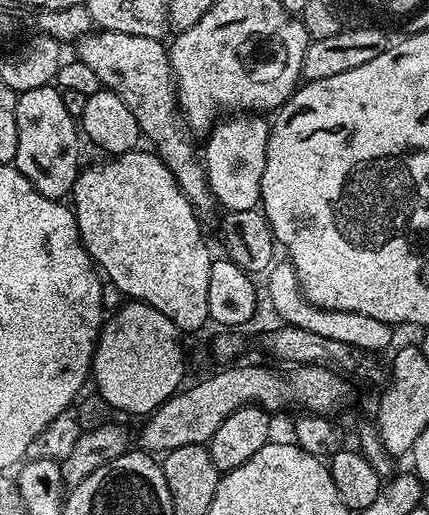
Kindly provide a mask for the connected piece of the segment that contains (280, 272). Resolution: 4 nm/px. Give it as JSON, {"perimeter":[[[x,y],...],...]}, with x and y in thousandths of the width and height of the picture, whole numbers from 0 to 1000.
{"perimeter":[[[636,511],[620,530],[620,542],[625,542],[625,583],[634,588],[636,602],[655,614],[662,629],[683,629],[704,641],[723,641],[723,649],[744,649],[751,656],[779,656],[779,664],[807,664],[807,672],[825,672],[851,687],[916,674],[916,631],[881,625],[881,617],[862,617],[853,610],[760,602],[734,598],[730,590],[723,590],[699,567],[699,551],[690,546],[690,526],[681,522],[678,513]]]}

